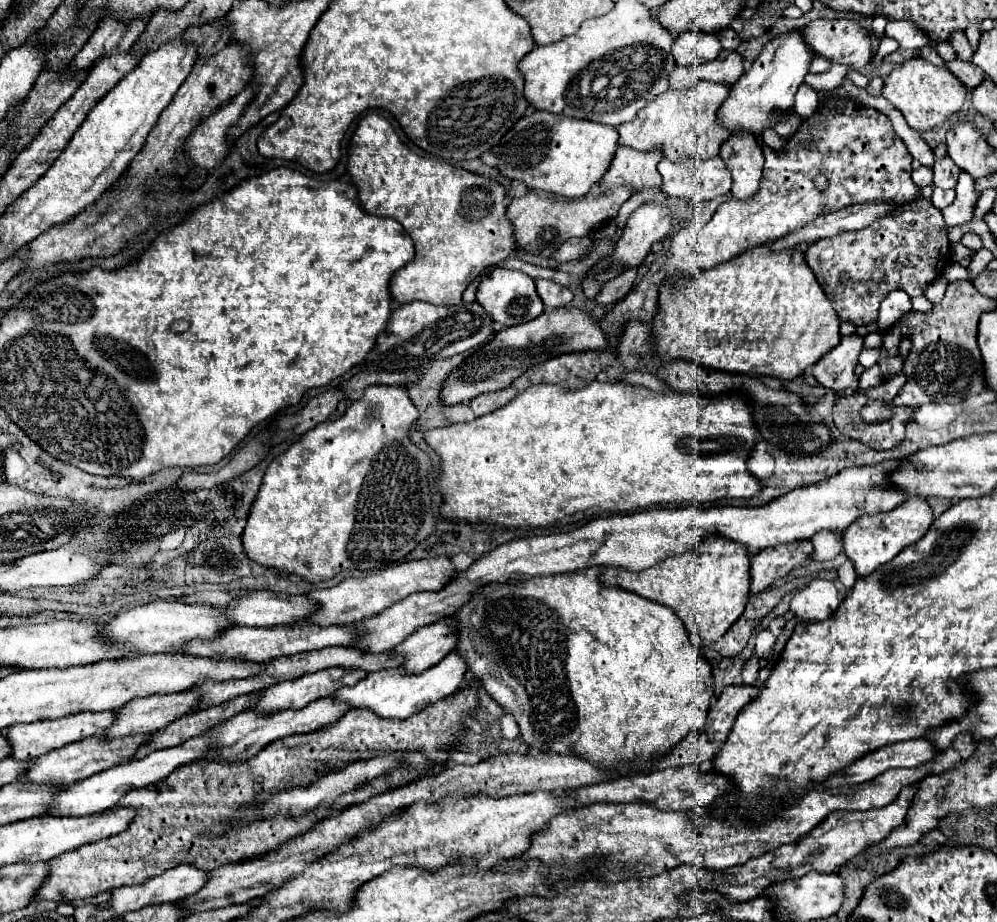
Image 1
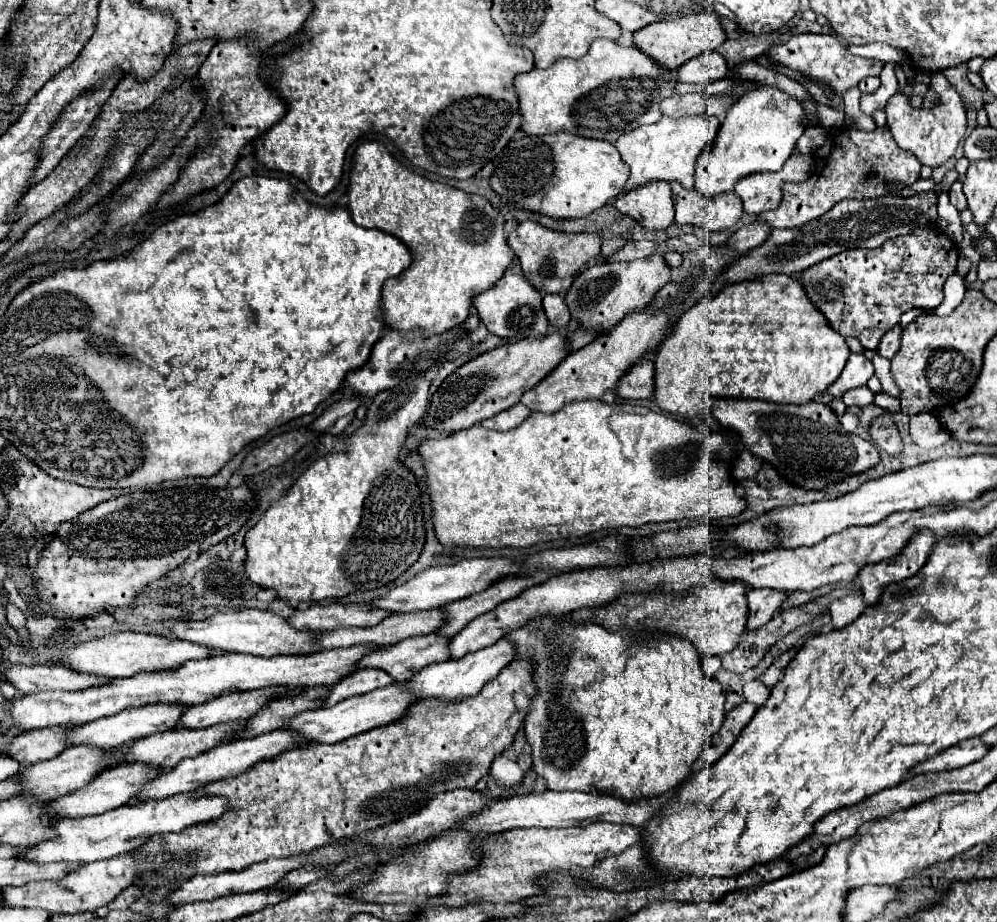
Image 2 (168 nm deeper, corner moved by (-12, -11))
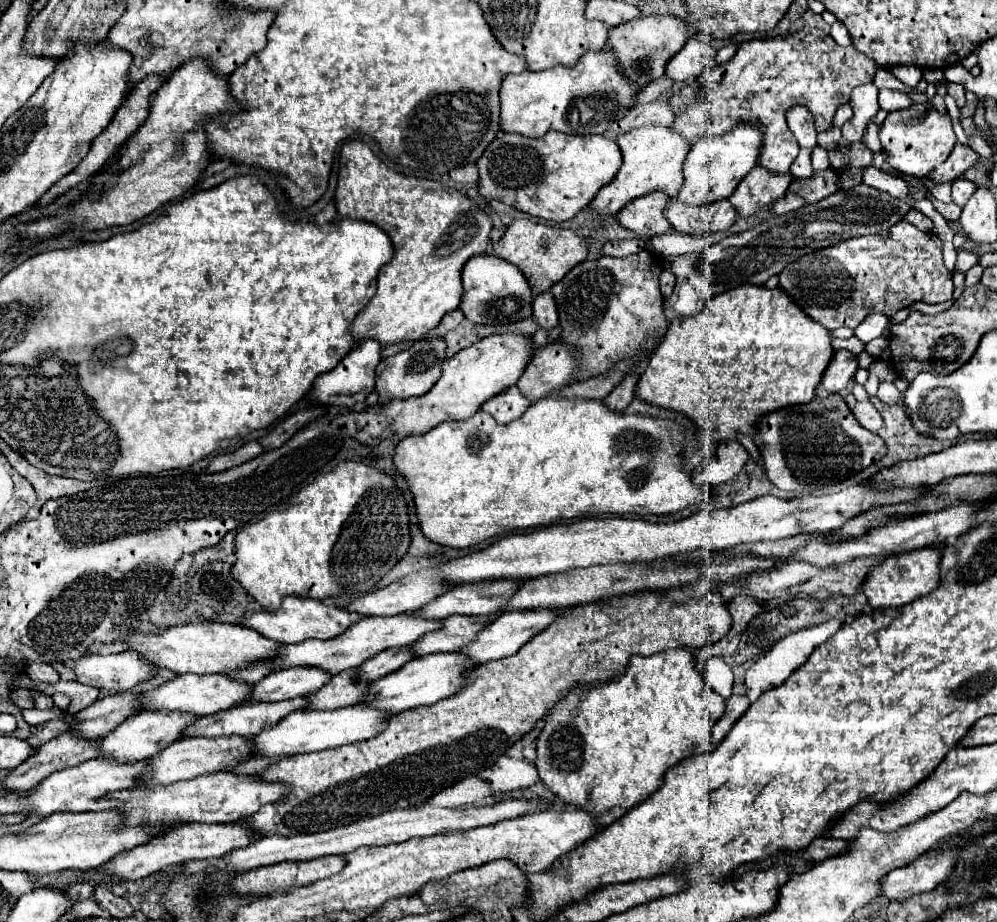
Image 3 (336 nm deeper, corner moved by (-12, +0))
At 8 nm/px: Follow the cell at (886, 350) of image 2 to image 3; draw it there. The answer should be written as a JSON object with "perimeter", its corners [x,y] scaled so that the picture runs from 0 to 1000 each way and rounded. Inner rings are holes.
{"perimeter":[[[886,362],[886,364],[882,364],[882,367],[878,367],[878,369],[874,369],[874,371],[870,373],[870,382],[872,382],[874,386],[882,388],[882,386],[890,380],[890,375],[892,375],[892,364]]]}

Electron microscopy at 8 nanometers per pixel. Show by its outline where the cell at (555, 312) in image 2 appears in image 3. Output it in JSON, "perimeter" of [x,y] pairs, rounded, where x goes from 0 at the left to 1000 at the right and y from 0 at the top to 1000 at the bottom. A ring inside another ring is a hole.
{"perimeter":[[[545,317],[545,319],[537,321],[537,325],[535,325],[535,345],[539,347],[539,351],[543,356],[557,356],[559,354],[561,341],[559,341],[559,330],[555,328],[553,317]]]}

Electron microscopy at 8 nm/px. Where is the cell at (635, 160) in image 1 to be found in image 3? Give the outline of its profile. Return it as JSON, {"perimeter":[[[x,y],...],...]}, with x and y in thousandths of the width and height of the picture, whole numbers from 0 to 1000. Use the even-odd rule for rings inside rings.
{"perimeter":[[[663,206],[651,208],[643,215],[637,215],[621,230],[621,243],[631,247],[643,256],[661,256],[667,254],[673,245],[665,234],[665,226],[669,223],[671,213]]]}

